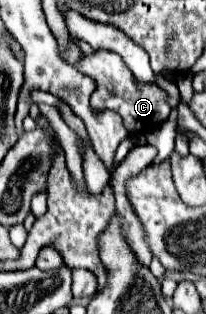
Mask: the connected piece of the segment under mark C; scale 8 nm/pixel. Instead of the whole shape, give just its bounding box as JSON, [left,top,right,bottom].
[75,50,171,134]

